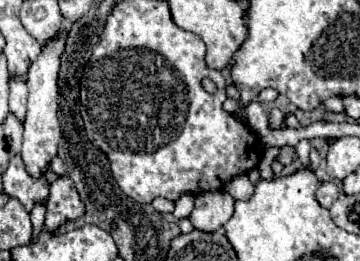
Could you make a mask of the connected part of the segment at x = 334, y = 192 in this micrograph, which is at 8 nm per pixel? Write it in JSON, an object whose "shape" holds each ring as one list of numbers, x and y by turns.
{"shape":[[332,180,320,182,320,186,318,186,318,190,316,190,316,200,320,202,320,206,330,208,336,198,338,198,338,188,336,188,336,184,334,184]]}

